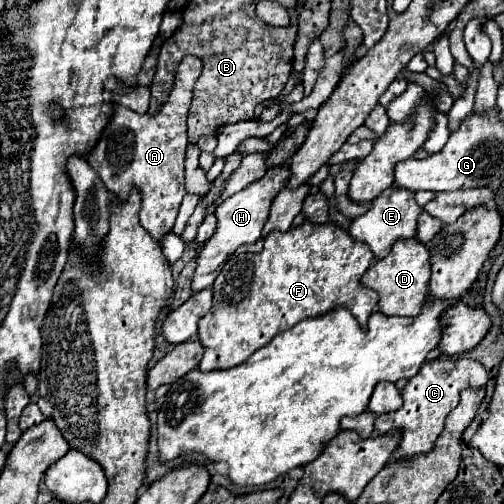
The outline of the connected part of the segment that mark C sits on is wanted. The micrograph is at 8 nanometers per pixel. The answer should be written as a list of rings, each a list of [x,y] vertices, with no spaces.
[[[438,358],[432,362],[422,364],[420,372],[408,380],[408,384],[402,390],[404,404],[396,412],[380,414],[374,422],[374,430],[378,434],[386,434],[390,430],[400,432],[400,444],[398,450],[404,450],[396,460],[398,462],[410,462],[414,456],[428,454],[434,448],[436,438],[440,436],[444,428],[444,420],[450,414],[452,408],[456,408],[460,400],[460,392],[464,388],[484,388],[488,382],[488,372],[484,366],[476,360],[460,358],[460,360],[450,360],[450,358]]]

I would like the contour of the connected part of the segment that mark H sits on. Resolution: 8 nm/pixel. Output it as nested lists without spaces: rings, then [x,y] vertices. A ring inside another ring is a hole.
[[[274,166],[270,168],[260,180],[252,182],[250,186],[246,186],[244,190],[232,194],[230,198],[226,198],[218,208],[216,208],[216,232],[212,234],[210,240],[204,242],[204,248],[198,252],[196,258],[196,270],[192,276],[192,292],[200,292],[204,288],[210,288],[214,278],[218,276],[218,266],[242,244],[252,244],[260,238],[260,232],[264,228],[264,222],[268,218],[270,212],[270,202],[272,198],[278,194],[278,190],[286,184],[288,180],[288,168],[286,166]]]

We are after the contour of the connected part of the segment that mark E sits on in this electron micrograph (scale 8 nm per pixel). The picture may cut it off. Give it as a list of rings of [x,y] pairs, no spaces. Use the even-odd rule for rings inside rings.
[[[388,188],[384,194],[380,194],[376,200],[372,200],[372,206],[366,214],[352,220],[350,236],[358,242],[368,244],[376,258],[384,258],[390,254],[390,248],[396,240],[416,236],[416,220],[422,212],[424,212],[424,208],[416,204],[414,192],[408,192],[406,188]]]

